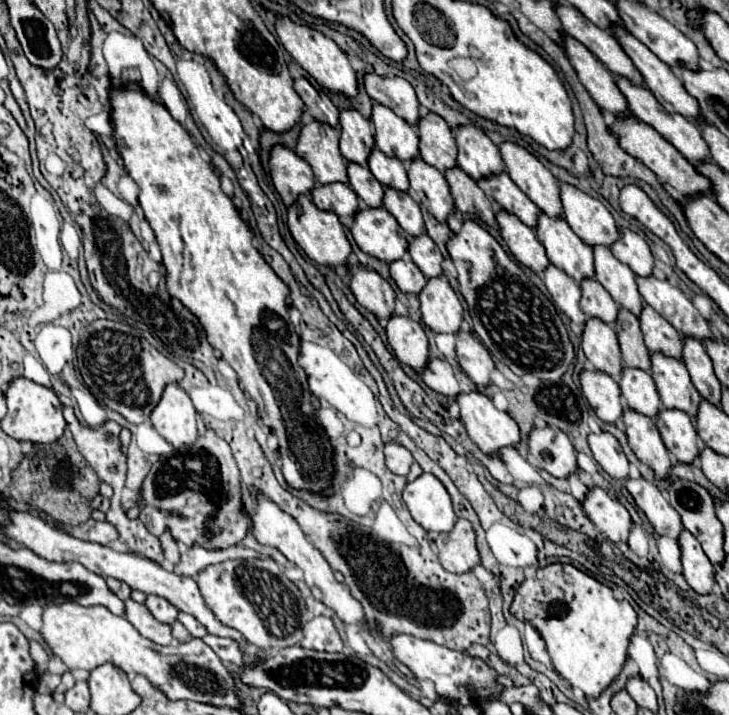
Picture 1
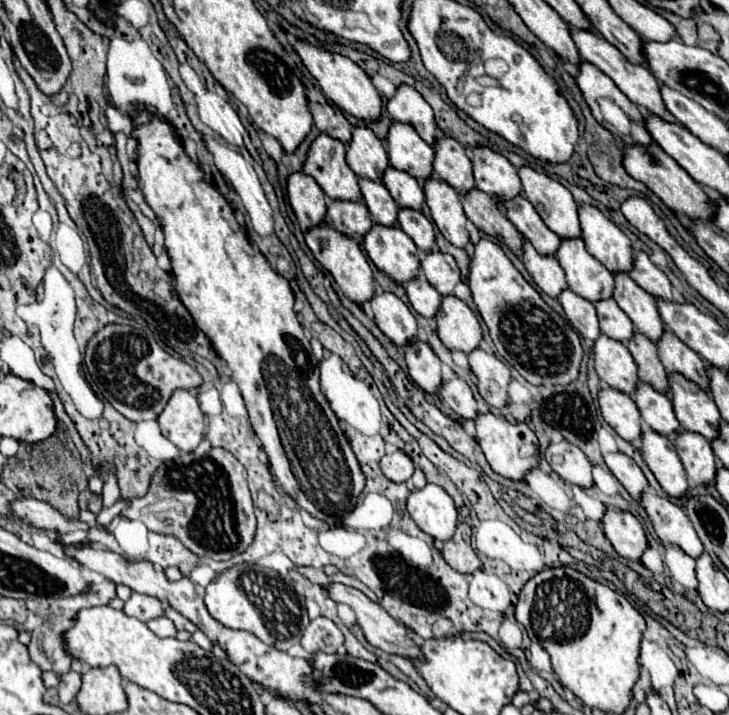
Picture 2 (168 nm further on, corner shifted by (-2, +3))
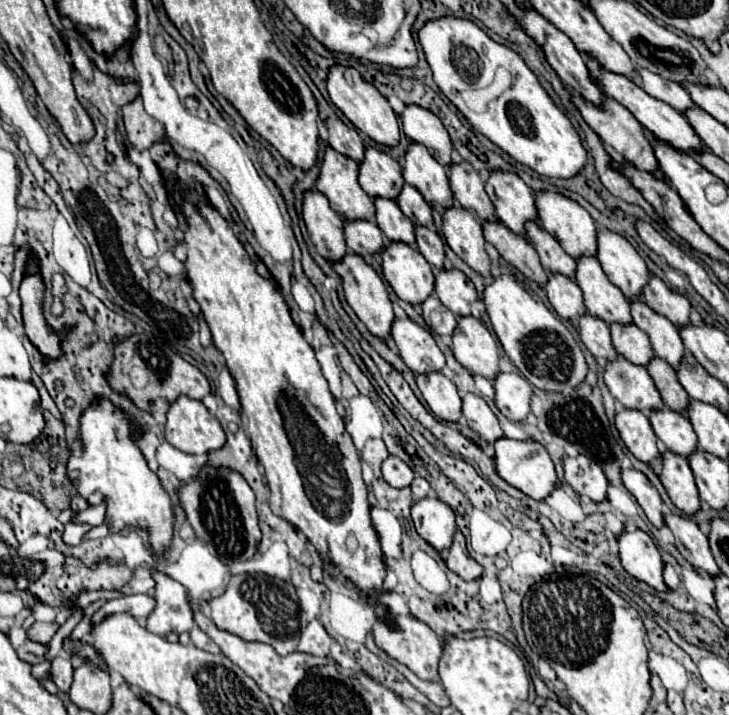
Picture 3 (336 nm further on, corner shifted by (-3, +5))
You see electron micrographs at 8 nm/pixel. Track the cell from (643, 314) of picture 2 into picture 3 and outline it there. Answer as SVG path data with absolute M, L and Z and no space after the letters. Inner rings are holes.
M644 300L630 302L630 310L634 324L648 334L654 354L678 368L682 356L686 354L678 328L668 318L662 318L662 314L654 314L654 310L650 310Z

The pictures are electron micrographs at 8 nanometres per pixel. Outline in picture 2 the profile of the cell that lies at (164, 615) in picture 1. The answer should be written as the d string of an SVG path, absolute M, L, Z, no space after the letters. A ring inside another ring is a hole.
M133 592L131 598L125 602L123 606L123 612L127 616L133 616L133 618L139 618L141 622L149 622L153 618L159 618L161 616L161 602L153 596L147 596L147 594L137 594Z

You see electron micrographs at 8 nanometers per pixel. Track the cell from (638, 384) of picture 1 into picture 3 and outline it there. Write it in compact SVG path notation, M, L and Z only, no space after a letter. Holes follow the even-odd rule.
M670 408L650 410L648 420L654 428L654 434L668 450L682 456L690 456L696 450L696 434L686 412L676 412Z

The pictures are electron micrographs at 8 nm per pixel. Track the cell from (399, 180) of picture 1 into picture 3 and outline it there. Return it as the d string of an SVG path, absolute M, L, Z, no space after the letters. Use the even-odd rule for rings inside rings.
M404 184L396 198L396 204L414 224L432 224L432 208L414 186Z

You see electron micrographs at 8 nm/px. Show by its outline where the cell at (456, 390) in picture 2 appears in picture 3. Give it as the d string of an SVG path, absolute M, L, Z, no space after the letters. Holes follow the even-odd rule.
M468 392L462 398L462 416L466 418L466 424L478 432L486 442L494 442L496 438L504 436L502 428L498 424L498 418L490 410L490 406L480 398L478 394Z

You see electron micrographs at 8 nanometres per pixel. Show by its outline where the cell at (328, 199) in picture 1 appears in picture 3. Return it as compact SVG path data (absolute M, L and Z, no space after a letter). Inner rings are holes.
M344 220L344 238L348 248L360 256L366 252L380 252L384 248L382 230L370 220Z

